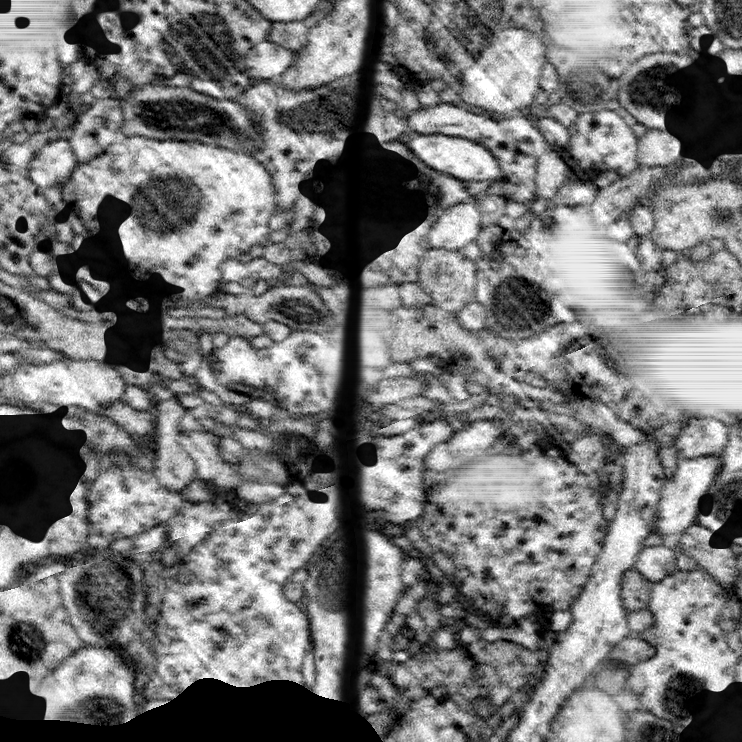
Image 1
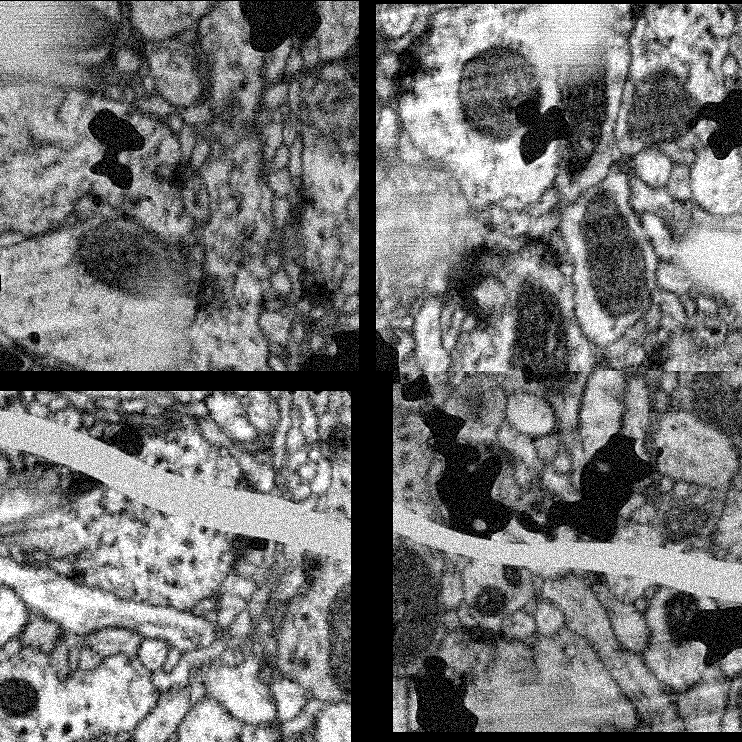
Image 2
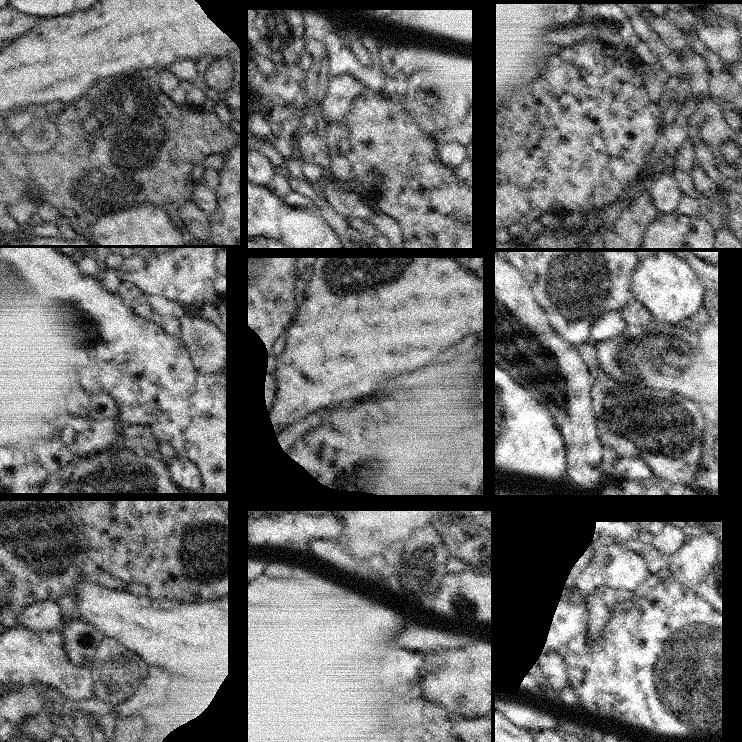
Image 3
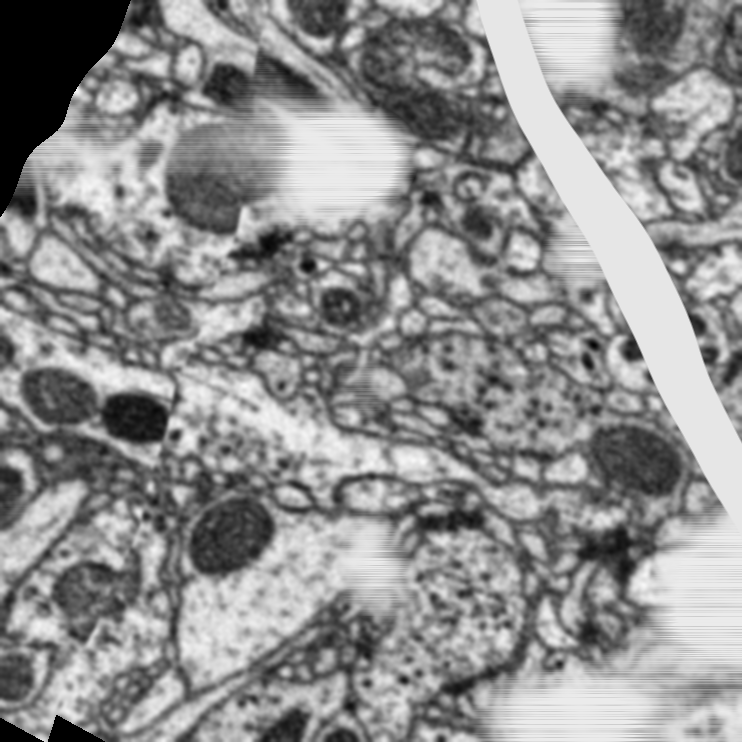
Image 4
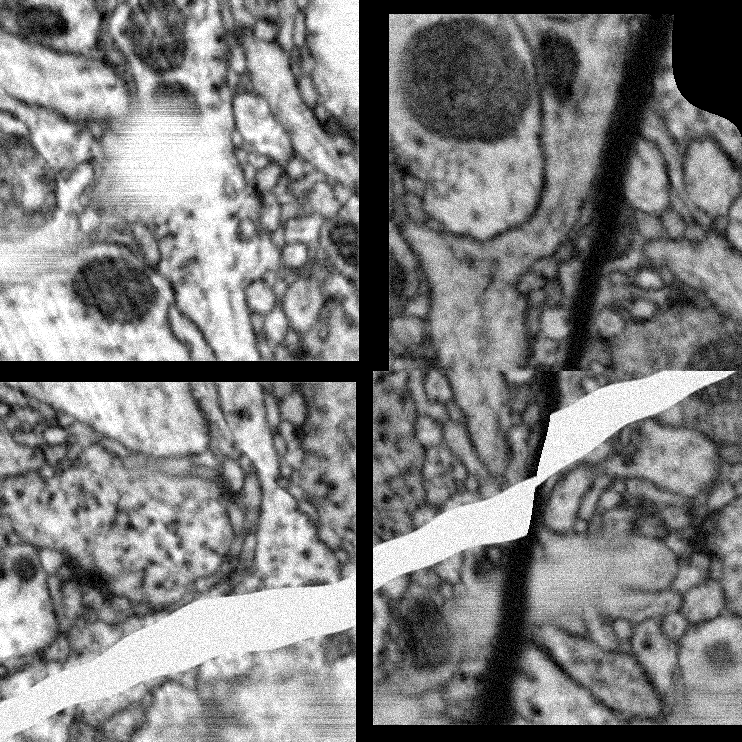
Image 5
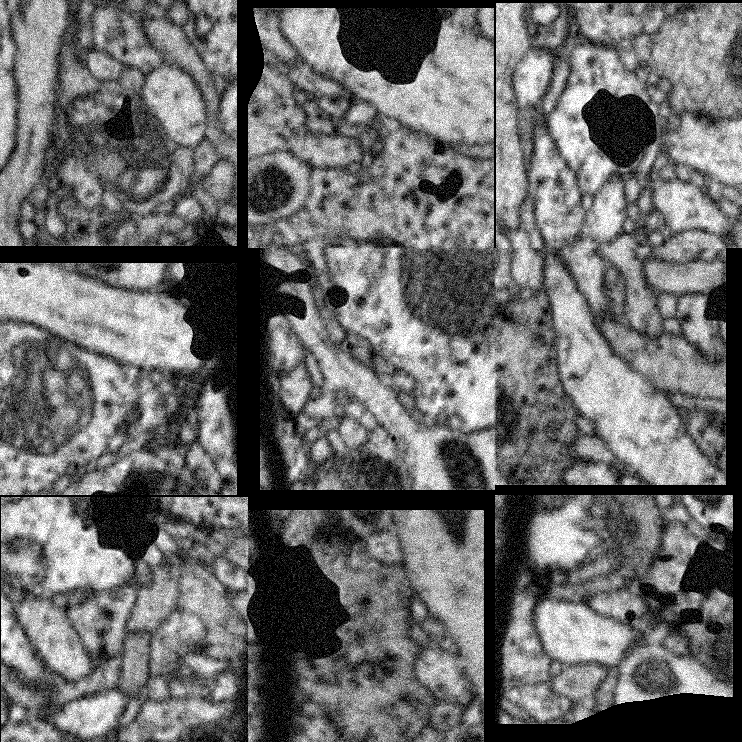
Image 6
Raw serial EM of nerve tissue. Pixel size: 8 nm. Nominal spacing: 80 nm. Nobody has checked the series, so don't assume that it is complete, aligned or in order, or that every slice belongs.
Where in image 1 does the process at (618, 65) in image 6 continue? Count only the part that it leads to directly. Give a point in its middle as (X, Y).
(455, 156)

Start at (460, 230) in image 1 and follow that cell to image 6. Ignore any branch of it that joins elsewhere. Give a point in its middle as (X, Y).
(532, 79)

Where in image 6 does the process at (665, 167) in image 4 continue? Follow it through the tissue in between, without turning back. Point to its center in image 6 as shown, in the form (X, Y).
(604, 220)

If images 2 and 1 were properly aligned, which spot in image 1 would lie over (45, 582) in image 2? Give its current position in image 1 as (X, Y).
(568, 654)

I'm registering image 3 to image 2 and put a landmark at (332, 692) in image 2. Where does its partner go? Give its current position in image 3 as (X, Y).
(49, 583)

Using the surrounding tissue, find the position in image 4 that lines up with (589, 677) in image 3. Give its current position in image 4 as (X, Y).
(109, 207)

